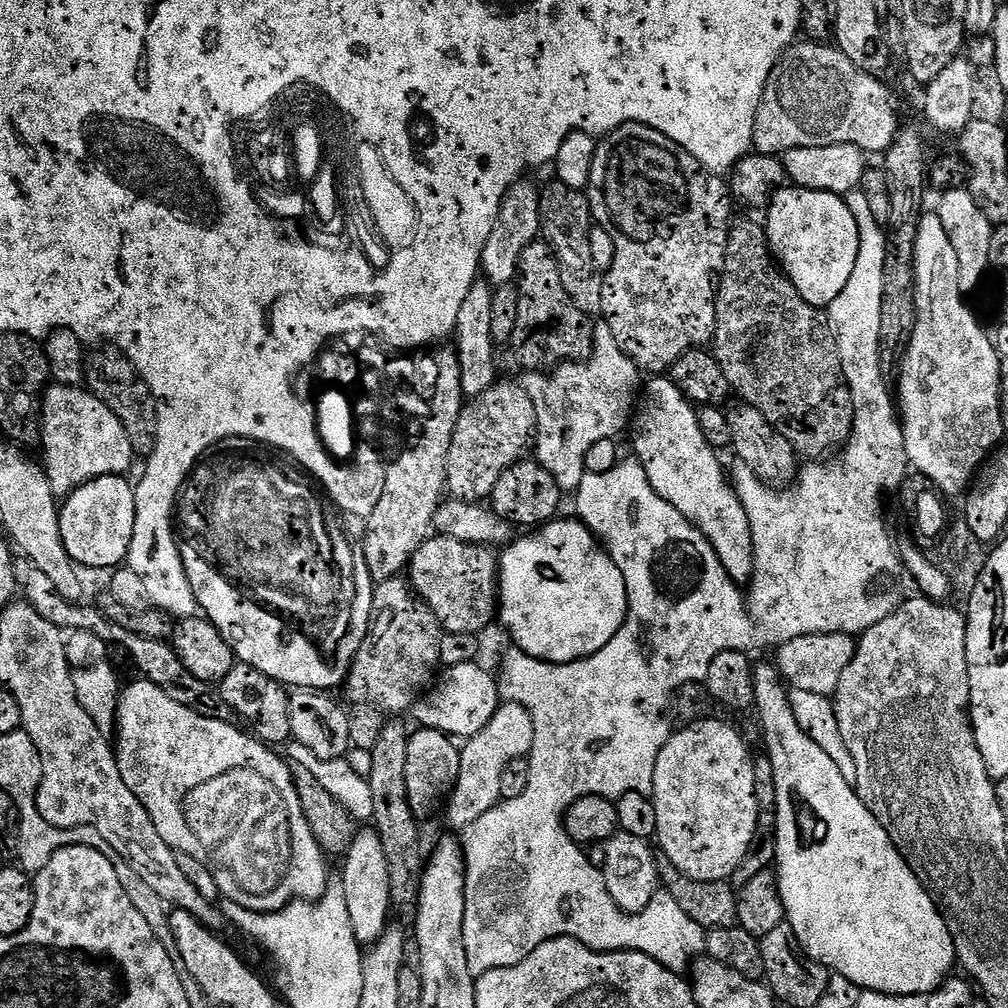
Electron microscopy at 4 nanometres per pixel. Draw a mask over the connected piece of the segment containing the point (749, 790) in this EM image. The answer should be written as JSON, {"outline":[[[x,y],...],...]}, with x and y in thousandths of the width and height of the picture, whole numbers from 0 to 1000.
{"outline":[[[699,712],[693,714],[691,718],[685,718],[676,721],[675,726],[668,725],[664,729],[661,740],[657,740],[657,748],[653,748],[653,756],[649,760],[649,780],[645,791],[648,796],[649,804],[652,805],[652,823],[650,832],[655,833],[654,844],[665,853],[679,867],[686,872],[692,872],[696,875],[708,875],[709,873],[721,874],[740,851],[740,843],[744,843],[744,831],[748,831],[750,826],[750,816],[752,815],[752,796],[748,792],[748,750],[742,747],[742,742],[738,739],[738,734],[722,718],[717,718],[711,712]]]}

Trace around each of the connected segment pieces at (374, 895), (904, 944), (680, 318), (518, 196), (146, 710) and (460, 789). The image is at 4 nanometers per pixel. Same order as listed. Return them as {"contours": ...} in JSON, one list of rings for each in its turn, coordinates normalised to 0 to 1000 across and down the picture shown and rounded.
{"contours":[[[[371,821],[354,824],[349,837],[342,845],[339,856],[341,861],[337,876],[343,886],[352,931],[359,938],[368,938],[377,933],[383,921],[386,920],[385,909],[388,910],[389,907],[386,860],[378,831]]],[[[762,657],[762,659],[754,660],[751,658],[747,662],[746,671],[748,706],[754,709],[754,720],[758,724],[758,738],[762,741],[759,742],[760,749],[768,760],[768,780],[772,784],[768,866],[771,879],[774,881],[775,893],[778,896],[781,917],[788,923],[792,935],[797,938],[802,949],[811,952],[814,958],[821,961],[822,965],[829,965],[841,970],[854,982],[887,986],[888,988],[920,988],[921,985],[929,983],[941,971],[940,963],[943,962],[944,956],[946,960],[949,951],[946,935],[942,931],[942,923],[937,912],[933,910],[933,903],[925,894],[925,889],[915,879],[915,875],[911,875],[907,863],[903,863],[903,859],[895,851],[895,847],[887,839],[883,827],[879,827],[879,823],[871,815],[871,812],[867,812],[864,804],[853,795],[853,789],[850,788],[848,781],[842,774],[835,772],[831,760],[827,760],[827,756],[823,753],[823,748],[819,748],[819,744],[815,744],[815,740],[812,740],[812,736],[808,736],[804,732],[804,728],[800,728],[800,724],[796,724],[796,720],[792,720],[792,712],[788,712],[788,704],[782,691],[783,684],[773,665],[770,664],[769,658]]],[[[618,123],[604,131],[591,144],[589,153],[589,165],[585,165],[585,181],[581,188],[581,193],[587,205],[587,217],[594,225],[599,226],[602,232],[609,238],[608,263],[598,271],[597,281],[593,286],[593,306],[599,313],[598,320],[605,323],[609,331],[609,339],[617,343],[617,347],[630,359],[631,364],[639,371],[659,371],[664,365],[677,355],[687,345],[698,345],[705,342],[706,332],[710,329],[710,284],[712,271],[718,264],[718,253],[722,243],[722,228],[726,224],[728,211],[726,202],[728,195],[723,189],[723,184],[713,174],[699,169],[688,156],[679,148],[678,143],[661,137],[653,129],[649,129],[640,123]]],[[[513,181],[505,187],[498,196],[494,212],[490,216],[490,224],[486,228],[486,236],[482,236],[482,244],[478,248],[476,264],[478,274],[484,282],[504,282],[513,277],[518,248],[526,244],[537,233],[536,225],[536,192],[537,188],[528,183]]],[[[144,673],[136,674],[128,683],[126,680],[119,688],[119,699],[115,709],[113,727],[113,745],[117,764],[121,768],[121,776],[125,776],[125,780],[129,780],[133,792],[137,792],[137,796],[141,796],[145,808],[149,808],[149,812],[153,815],[153,823],[157,823],[157,827],[161,827],[161,835],[165,835],[175,846],[188,847],[189,850],[200,855],[210,865],[217,888],[223,894],[240,899],[249,905],[275,905],[285,897],[291,897],[294,893],[311,895],[316,893],[327,876],[324,857],[326,854],[308,823],[308,815],[304,815],[304,808],[300,806],[300,796],[296,794],[296,784],[292,780],[287,755],[284,756],[280,751],[273,750],[270,747],[273,745],[267,739],[255,734],[253,729],[247,728],[245,725],[237,726],[233,717],[201,711],[200,708],[186,703],[180,697],[173,696],[168,688],[163,688],[150,676]]],[[[497,697],[496,703],[486,712],[486,716],[474,727],[463,731],[462,740],[455,743],[457,763],[446,789],[443,791],[444,813],[458,823],[466,819],[466,815],[474,815],[482,804],[491,802],[496,797],[498,784],[498,764],[506,760],[506,756],[521,753],[527,747],[530,736],[530,716],[526,708],[516,698]]]]}

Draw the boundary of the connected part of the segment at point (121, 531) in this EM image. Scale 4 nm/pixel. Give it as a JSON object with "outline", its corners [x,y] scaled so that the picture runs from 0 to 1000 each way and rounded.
{"outline":[[[102,472],[73,485],[59,501],[61,534],[73,560],[118,563],[127,555],[133,534],[134,488],[123,472]]]}

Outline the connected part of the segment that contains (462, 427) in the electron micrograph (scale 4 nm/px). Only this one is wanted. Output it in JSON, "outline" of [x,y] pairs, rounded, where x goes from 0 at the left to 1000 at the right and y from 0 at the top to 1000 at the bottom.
{"outline":[[[506,377],[491,378],[477,391],[467,394],[457,407],[456,414],[450,425],[450,433],[446,439],[446,450],[442,461],[442,488],[449,496],[461,496],[467,500],[483,497],[488,491],[494,474],[506,462],[510,462],[525,447],[532,432],[532,408],[526,391],[519,380]]]}

